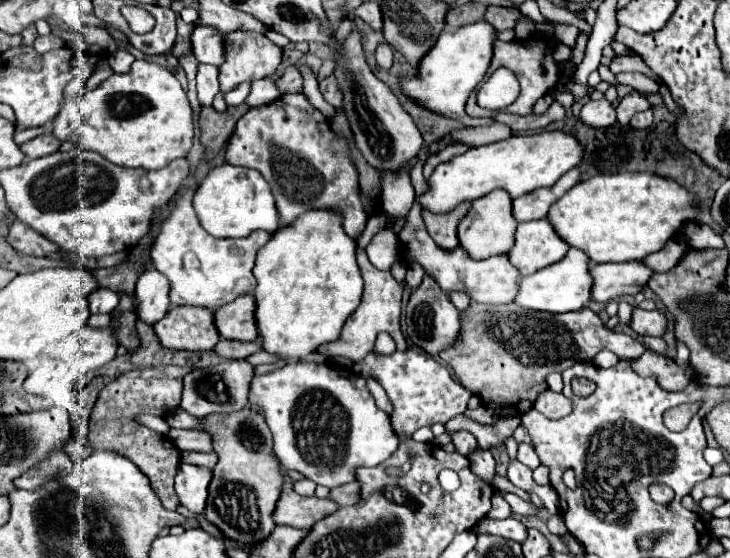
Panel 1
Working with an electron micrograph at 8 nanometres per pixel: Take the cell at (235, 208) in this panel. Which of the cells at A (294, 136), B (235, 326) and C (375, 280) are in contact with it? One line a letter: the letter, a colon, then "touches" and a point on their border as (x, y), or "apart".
A: touches (266, 182)
B: apart
C: apart

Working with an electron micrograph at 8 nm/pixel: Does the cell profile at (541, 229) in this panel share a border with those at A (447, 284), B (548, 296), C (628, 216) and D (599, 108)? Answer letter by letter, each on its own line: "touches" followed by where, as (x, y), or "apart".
A: touches (513, 264)
B: touches (546, 266)
C: touches (556, 233)
D: apart

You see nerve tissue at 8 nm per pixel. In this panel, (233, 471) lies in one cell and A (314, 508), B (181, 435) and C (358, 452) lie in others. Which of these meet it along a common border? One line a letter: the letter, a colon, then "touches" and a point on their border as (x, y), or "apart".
A: touches (278, 499)
B: touches (198, 430)
C: touches (271, 435)

